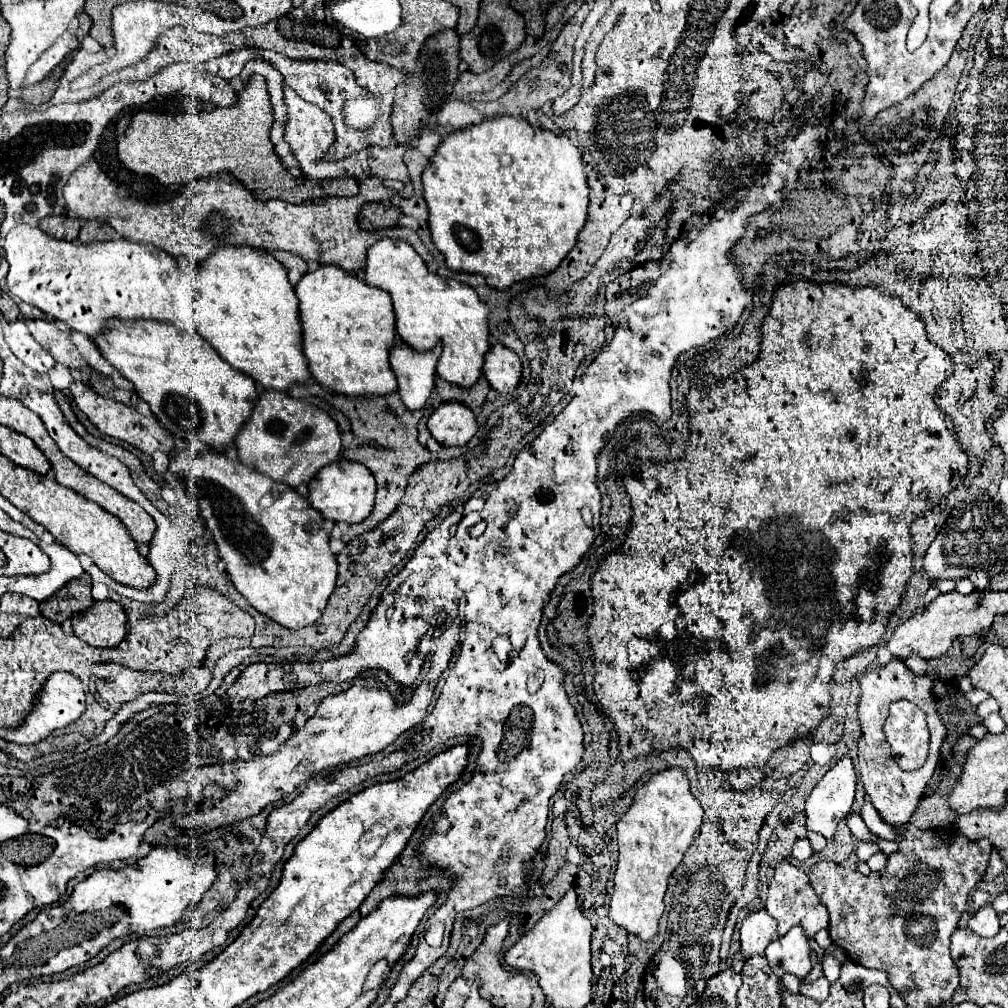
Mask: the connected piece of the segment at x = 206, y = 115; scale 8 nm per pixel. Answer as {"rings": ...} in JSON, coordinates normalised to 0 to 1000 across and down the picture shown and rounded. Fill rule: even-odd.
{"rings":[[[248,75],[248,79],[242,83],[238,91],[234,91],[234,103],[228,107],[214,105],[210,111],[198,111],[198,113],[163,113],[153,109],[137,109],[131,117],[131,123],[117,139],[117,157],[119,161],[133,169],[135,173],[149,173],[153,175],[161,185],[167,183],[188,183],[190,179],[196,179],[200,175],[214,175],[216,171],[226,171],[234,175],[244,187],[252,188],[256,192],[256,198],[284,198],[288,202],[300,202],[306,198],[317,198],[325,194],[351,194],[355,192],[355,181],[349,175],[343,177],[331,177],[331,179],[306,179],[298,175],[296,179],[290,175],[290,171],[278,161],[276,153],[272,151],[272,145],[268,141],[268,125],[272,121],[268,97],[264,91],[264,81],[260,75]]]}

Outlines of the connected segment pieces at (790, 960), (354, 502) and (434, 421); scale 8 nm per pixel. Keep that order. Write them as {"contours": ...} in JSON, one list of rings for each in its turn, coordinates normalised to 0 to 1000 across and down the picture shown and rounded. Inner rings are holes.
{"contours":[[[[790,919],[780,929],[766,935],[760,940],[760,952],[764,960],[768,962],[768,966],[774,970],[780,964],[792,970],[798,970],[806,960],[802,929],[798,927],[798,923]]],[[[337,454],[331,460],[319,464],[312,476],[306,478],[306,496],[308,500],[325,516],[331,518],[359,518],[371,502],[371,492],[373,492],[373,478],[371,472],[367,470],[367,466],[361,460]]],[[[437,399],[423,423],[438,442],[460,442],[474,425],[468,407],[454,399]]]]}

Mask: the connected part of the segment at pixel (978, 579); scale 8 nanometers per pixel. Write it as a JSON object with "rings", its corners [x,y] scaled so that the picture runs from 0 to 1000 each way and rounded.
{"rings":[[[983,563],[979,565],[969,565],[965,567],[960,573],[966,579],[968,584],[980,584],[982,579],[981,568]]]}

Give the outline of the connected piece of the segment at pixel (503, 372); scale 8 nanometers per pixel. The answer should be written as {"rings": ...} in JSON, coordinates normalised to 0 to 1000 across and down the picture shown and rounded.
{"rings":[[[490,341],[490,343],[486,343],[486,347],[480,353],[478,371],[484,375],[486,383],[492,389],[506,391],[516,377],[518,361],[510,347],[502,345],[498,341]]]}

